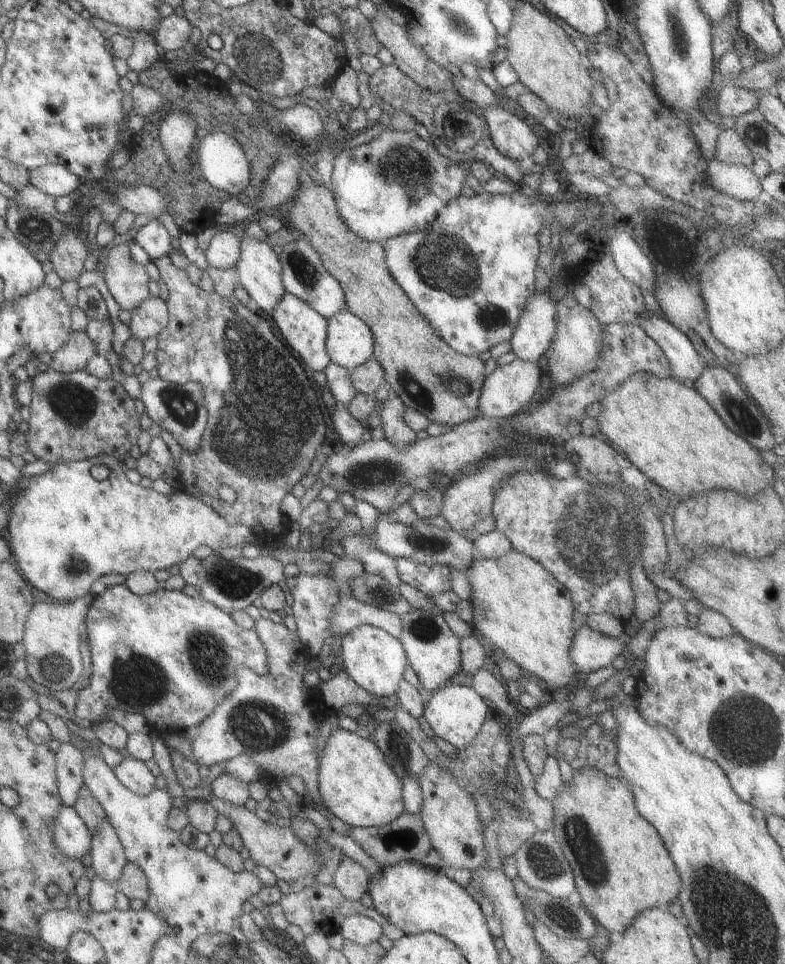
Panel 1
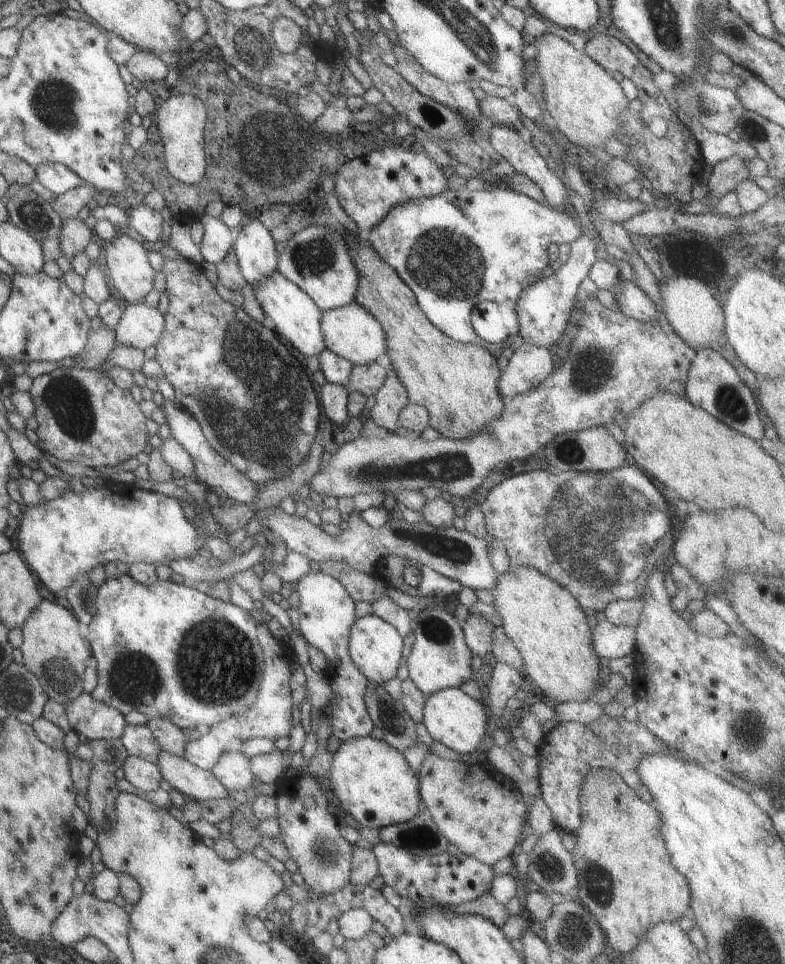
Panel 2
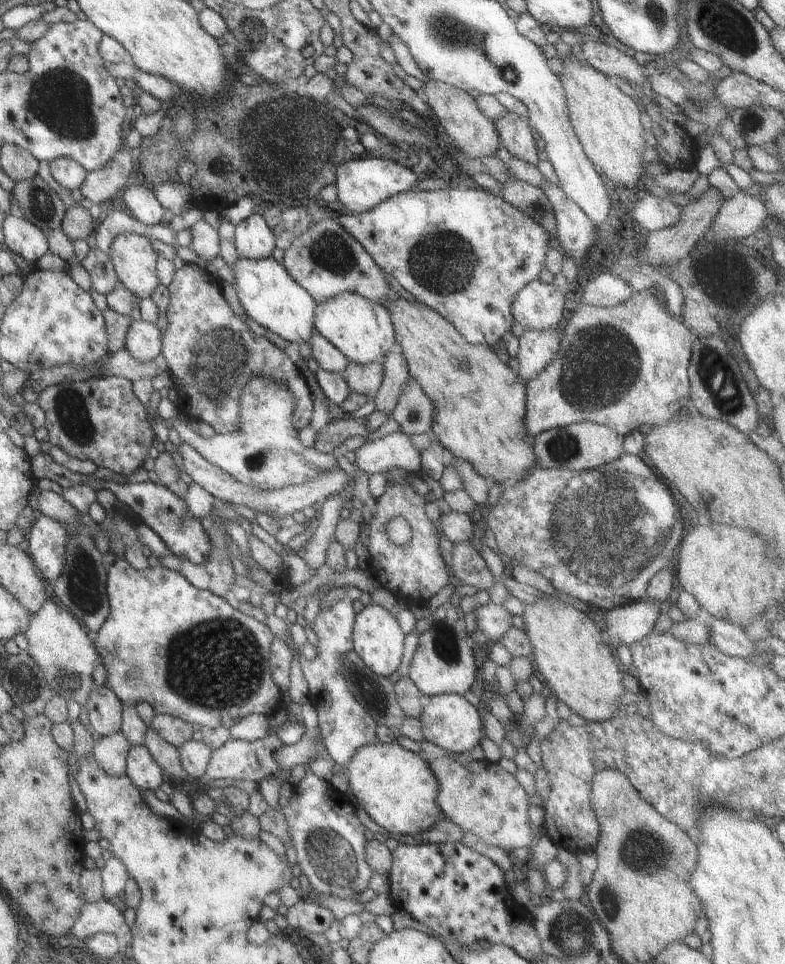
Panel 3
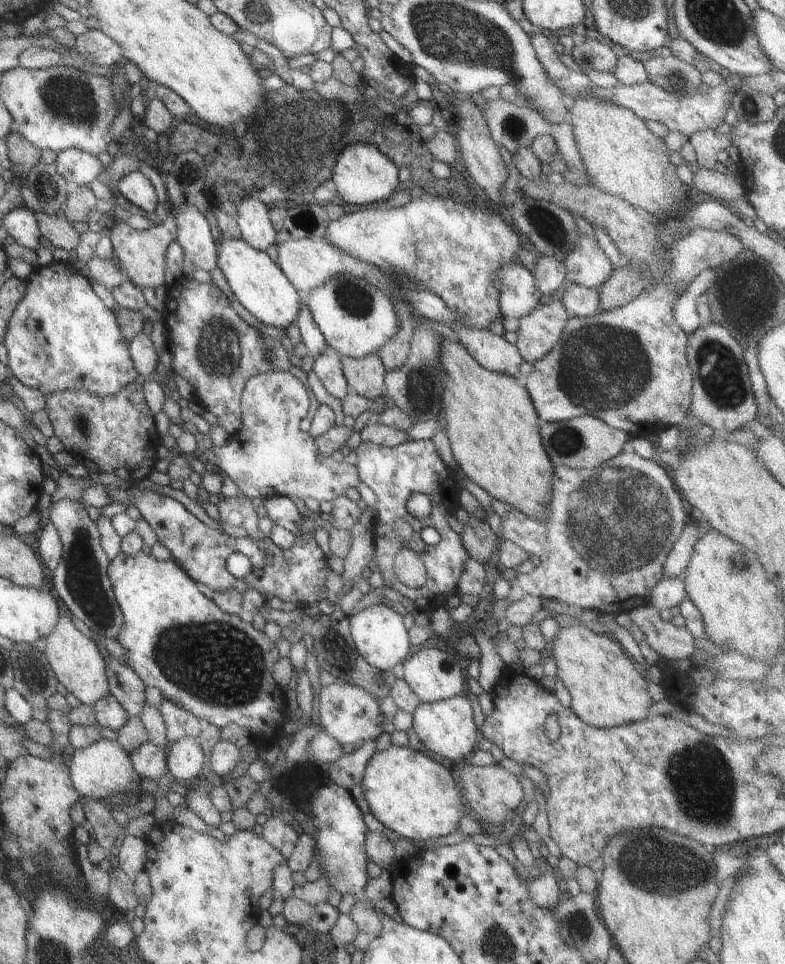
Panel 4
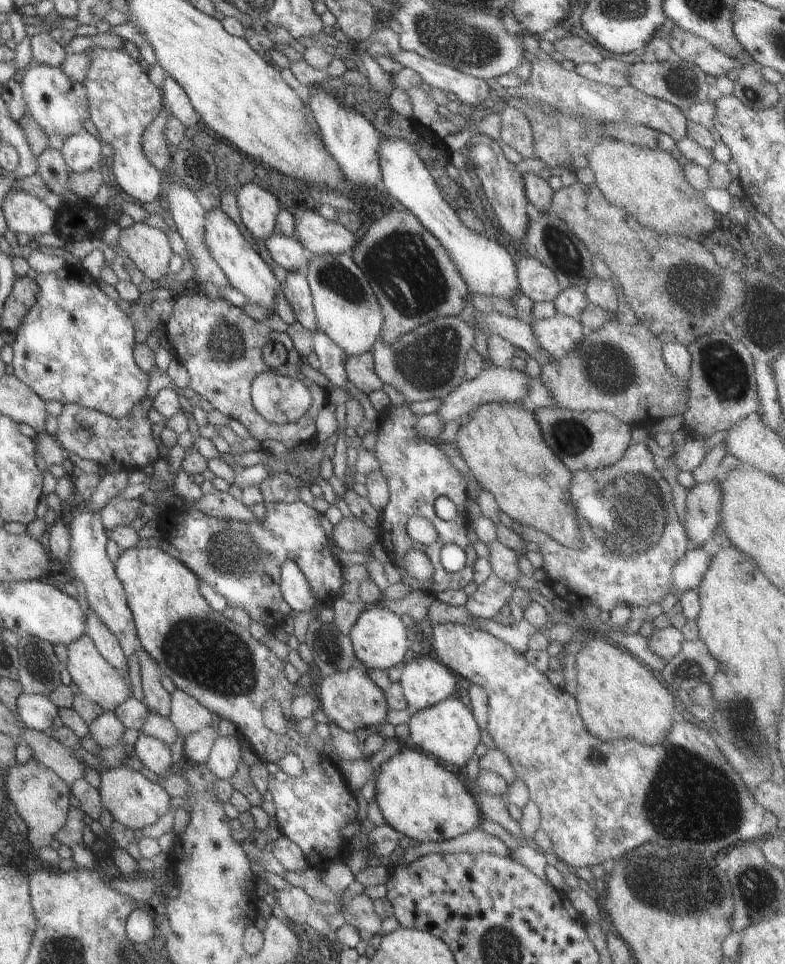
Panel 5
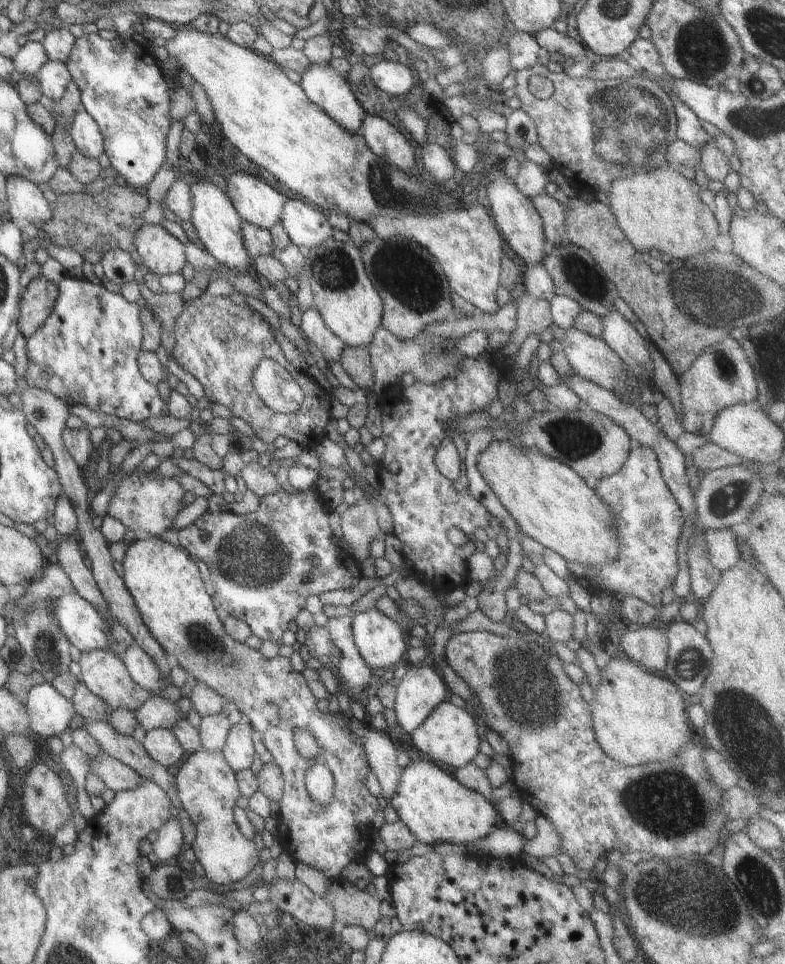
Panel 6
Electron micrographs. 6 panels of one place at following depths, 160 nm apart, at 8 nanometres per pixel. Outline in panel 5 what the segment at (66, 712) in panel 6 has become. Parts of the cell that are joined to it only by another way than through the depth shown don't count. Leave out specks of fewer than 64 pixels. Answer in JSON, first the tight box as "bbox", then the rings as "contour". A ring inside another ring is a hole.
{"bbox":[16,692,59,733],"contour":[[[23,692],[16,698],[16,705],[16,714],[24,726],[42,733],[51,727],[59,710],[46,696]]]}

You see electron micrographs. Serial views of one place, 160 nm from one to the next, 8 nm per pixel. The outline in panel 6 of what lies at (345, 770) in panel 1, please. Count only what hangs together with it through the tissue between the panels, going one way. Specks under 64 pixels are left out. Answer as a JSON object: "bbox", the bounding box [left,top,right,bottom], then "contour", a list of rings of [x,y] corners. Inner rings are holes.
{"bbox":[388,760,500,846],"contour":[[[411,760],[402,768],[398,785],[388,801],[414,840],[431,846],[443,842],[452,845],[472,843],[487,836],[500,822],[496,807],[481,793],[465,788],[452,774],[447,774],[431,761]]]}

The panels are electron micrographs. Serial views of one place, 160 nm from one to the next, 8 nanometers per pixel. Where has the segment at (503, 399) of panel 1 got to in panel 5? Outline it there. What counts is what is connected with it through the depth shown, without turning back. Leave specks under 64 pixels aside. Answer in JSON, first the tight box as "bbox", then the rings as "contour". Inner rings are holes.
{"bbox":[527,313,584,359],"contour":[[[559,313],[545,320],[530,318],[527,322],[538,351],[549,354],[553,359],[567,356],[584,337],[583,327],[577,319]]]}

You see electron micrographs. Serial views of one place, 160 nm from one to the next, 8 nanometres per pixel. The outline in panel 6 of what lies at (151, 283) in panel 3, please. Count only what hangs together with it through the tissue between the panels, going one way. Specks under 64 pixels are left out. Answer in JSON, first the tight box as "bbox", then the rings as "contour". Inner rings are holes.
{"bbox":[133,223,186,277],"contour":[[[143,223],[135,232],[133,244],[147,270],[159,277],[181,274],[186,261],[185,247],[161,225]]]}

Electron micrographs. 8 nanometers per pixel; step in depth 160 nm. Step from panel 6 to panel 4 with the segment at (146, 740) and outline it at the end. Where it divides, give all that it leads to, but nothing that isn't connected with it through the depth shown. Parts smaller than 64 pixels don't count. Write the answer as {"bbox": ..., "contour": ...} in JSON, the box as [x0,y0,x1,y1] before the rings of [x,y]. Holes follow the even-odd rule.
{"bbox":[128,741,167,780],"contour":[[[145,741],[129,752],[128,755],[132,769],[139,778],[157,780],[161,774],[167,774],[165,749]]]}

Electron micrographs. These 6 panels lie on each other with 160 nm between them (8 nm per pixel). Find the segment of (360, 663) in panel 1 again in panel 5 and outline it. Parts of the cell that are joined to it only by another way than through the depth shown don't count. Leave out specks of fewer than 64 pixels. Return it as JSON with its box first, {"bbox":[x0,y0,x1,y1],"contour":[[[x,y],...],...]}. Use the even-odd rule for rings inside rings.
{"bbox":[348,605,410,670],"contour":[[[375,605],[371,606],[369,610],[361,611],[348,633],[354,658],[366,669],[379,668],[387,670],[391,666],[399,667],[410,653],[406,630],[407,628],[399,619],[399,615],[385,607]]]}

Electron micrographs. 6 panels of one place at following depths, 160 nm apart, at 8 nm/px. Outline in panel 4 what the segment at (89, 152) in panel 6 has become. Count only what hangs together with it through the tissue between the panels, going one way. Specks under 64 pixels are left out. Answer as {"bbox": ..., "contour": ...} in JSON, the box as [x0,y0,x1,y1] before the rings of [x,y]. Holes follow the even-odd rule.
{"bbox":[53,149,104,186],"contour":[[[79,149],[62,150],[56,154],[53,163],[66,182],[78,186],[87,185],[104,169],[97,155]]]}

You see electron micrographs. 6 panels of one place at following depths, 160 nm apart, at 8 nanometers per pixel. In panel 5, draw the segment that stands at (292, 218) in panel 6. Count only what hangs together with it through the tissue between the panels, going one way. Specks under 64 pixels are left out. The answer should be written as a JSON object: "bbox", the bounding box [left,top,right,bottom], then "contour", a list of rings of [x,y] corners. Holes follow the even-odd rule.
{"bbox":[291,205,358,255],"contour":[[[297,205],[291,212],[296,239],[312,255],[351,252],[358,241],[353,239],[354,233],[348,228],[337,221],[326,220],[317,211]]]}

